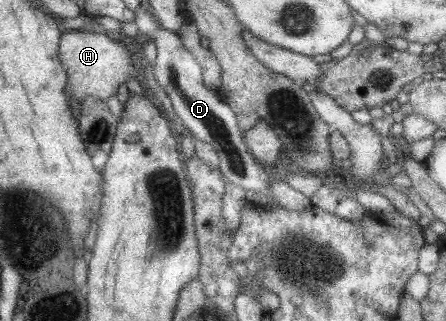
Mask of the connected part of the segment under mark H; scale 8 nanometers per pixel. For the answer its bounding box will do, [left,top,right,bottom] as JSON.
[57,30,142,103]

